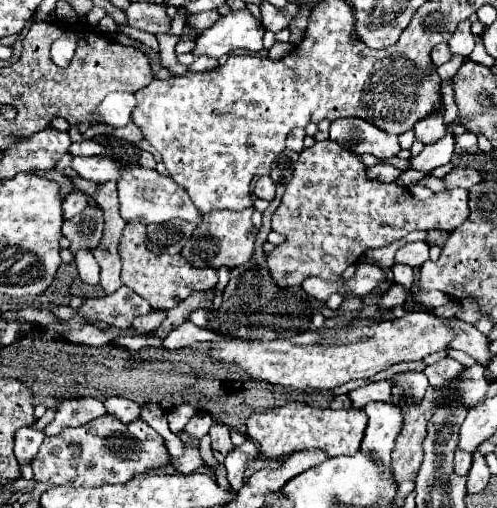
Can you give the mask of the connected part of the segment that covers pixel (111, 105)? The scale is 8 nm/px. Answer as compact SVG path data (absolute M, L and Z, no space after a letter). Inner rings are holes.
M111 92L101 103L95 125L109 125L109 127L125 127L131 121L131 113L137 101L133 93Z

